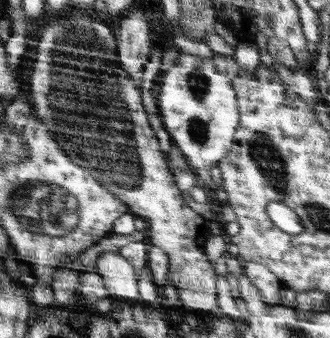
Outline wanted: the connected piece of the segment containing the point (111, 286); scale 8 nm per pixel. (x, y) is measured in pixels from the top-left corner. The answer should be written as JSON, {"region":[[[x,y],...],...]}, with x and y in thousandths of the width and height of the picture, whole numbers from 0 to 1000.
{"region":[[[312,746],[291,772],[294,817],[312,825],[336,882],[415,888],[418,814],[388,766],[352,746]]]}

